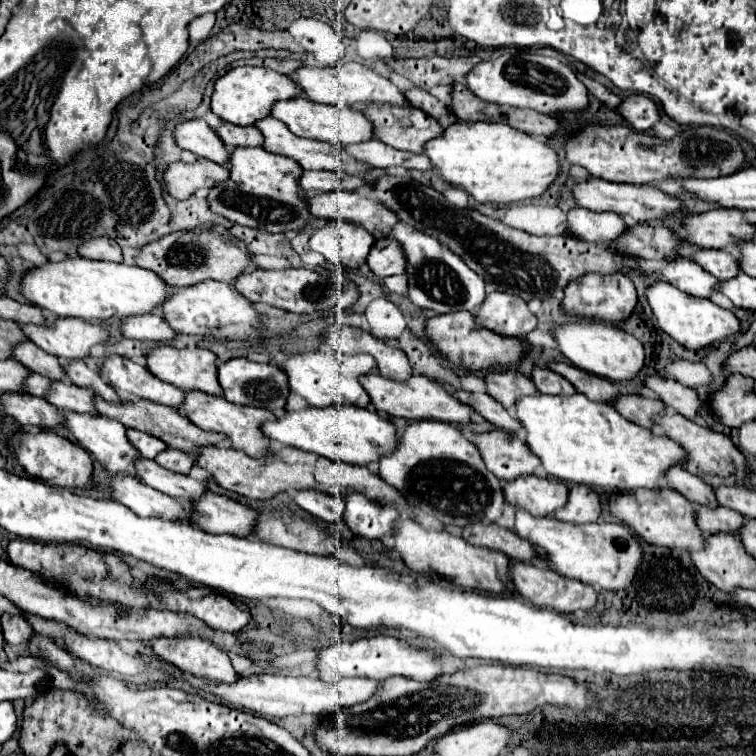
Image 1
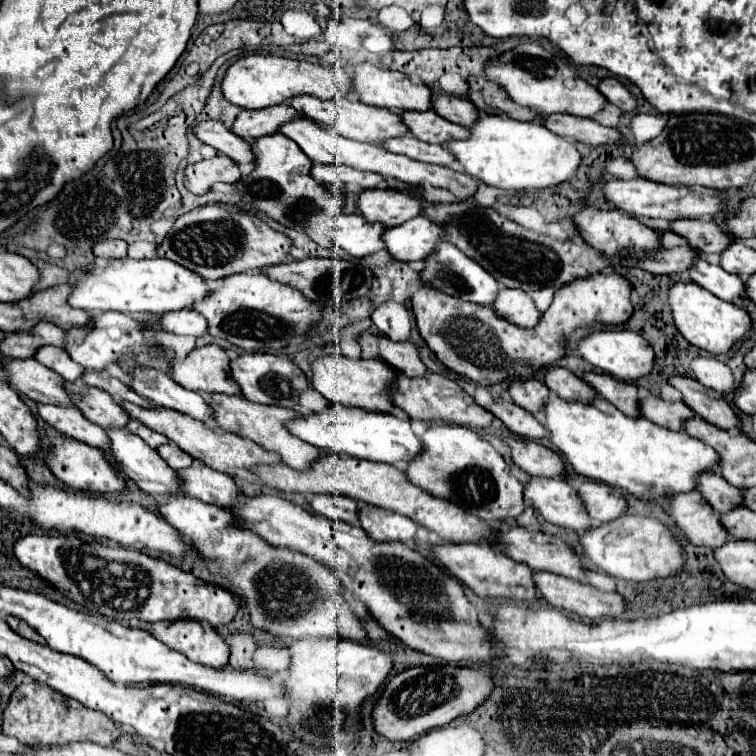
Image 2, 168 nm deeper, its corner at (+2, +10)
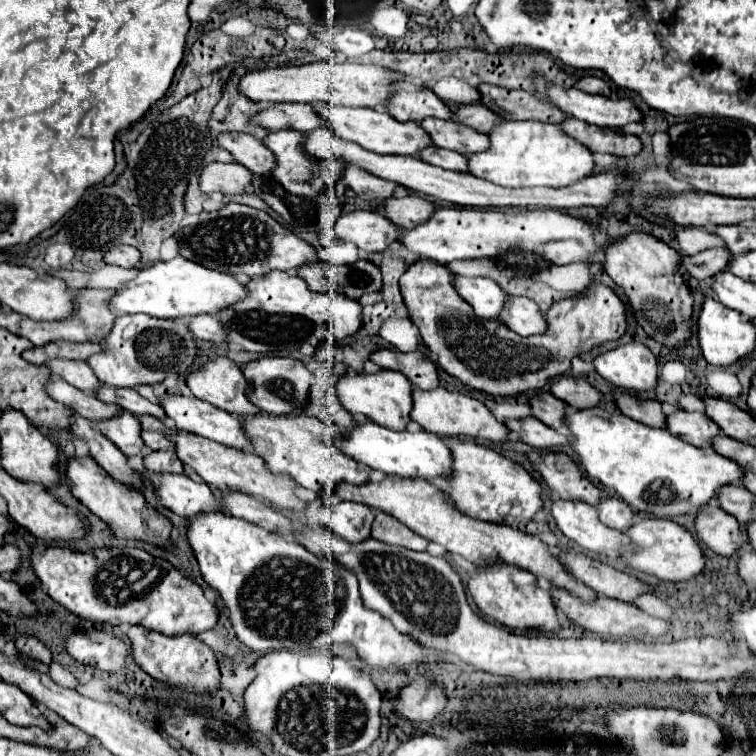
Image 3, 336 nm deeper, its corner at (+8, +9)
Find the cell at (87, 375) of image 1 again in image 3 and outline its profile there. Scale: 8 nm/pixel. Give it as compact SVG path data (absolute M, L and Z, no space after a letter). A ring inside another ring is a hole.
M103 385L103 389L97 391L97 397L105 403L113 403L113 405L119 405L119 407L127 409L129 413L133 413L137 417L147 413L147 415L153 415L157 419L165 419L165 411L163 411L161 405L147 401L145 397L141 397L133 389L115 389L115 387Z

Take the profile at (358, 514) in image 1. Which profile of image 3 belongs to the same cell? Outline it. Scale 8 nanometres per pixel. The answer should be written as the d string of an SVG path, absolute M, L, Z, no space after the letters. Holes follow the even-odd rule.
M379 513L375 517L373 539L379 539L383 543L397 545L397 547L413 549L413 551L425 551L429 545L427 539L419 537L417 533L413 533L409 527L405 527L393 515L387 515L387 513Z

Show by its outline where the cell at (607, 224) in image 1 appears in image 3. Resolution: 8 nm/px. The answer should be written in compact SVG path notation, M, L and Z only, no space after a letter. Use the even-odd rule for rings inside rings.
M631 233L615 245L605 247L603 263L607 275L619 287L623 287L637 323L651 339L669 347L671 351L685 345L685 341L691 337L693 295L681 273L681 259L681 253L671 249L667 243L647 233Z

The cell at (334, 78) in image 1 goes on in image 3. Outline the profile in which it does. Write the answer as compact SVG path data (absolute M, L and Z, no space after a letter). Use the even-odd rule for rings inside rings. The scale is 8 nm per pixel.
M401 81L395 85L395 95L387 103L387 111L399 121L423 121L427 117L437 117L451 121L455 115L447 103L443 103L431 89Z

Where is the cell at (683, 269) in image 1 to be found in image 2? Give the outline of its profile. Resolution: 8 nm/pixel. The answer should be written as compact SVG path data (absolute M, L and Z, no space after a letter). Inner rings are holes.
M695 258L693 266L687 270L687 276L725 302L733 302L743 296L743 282L737 274L729 274L721 266L709 264L703 258Z

